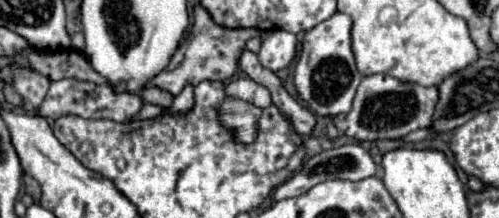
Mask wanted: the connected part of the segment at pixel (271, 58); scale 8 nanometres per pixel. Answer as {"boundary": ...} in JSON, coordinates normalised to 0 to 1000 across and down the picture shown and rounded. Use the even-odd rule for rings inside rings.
{"boundary":[[[573,138],[525,147],[525,220],[517,239],[517,275],[529,312],[557,330],[593,266],[593,165]]]}

